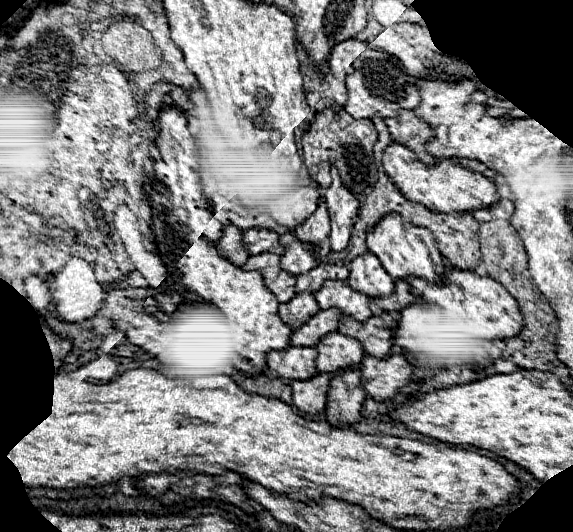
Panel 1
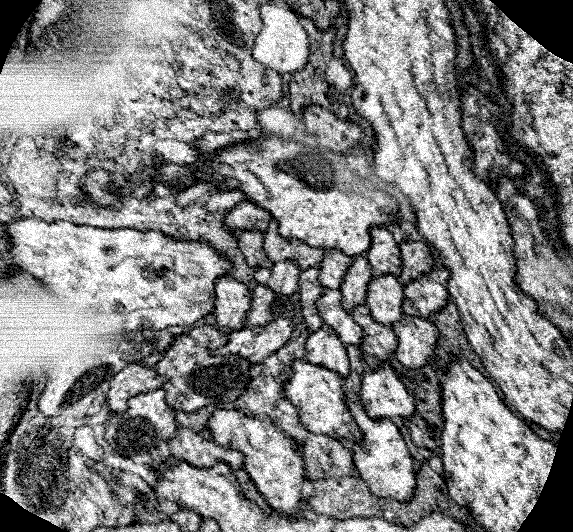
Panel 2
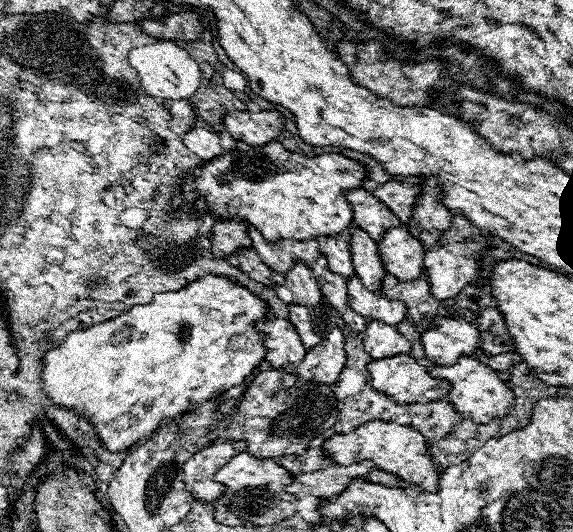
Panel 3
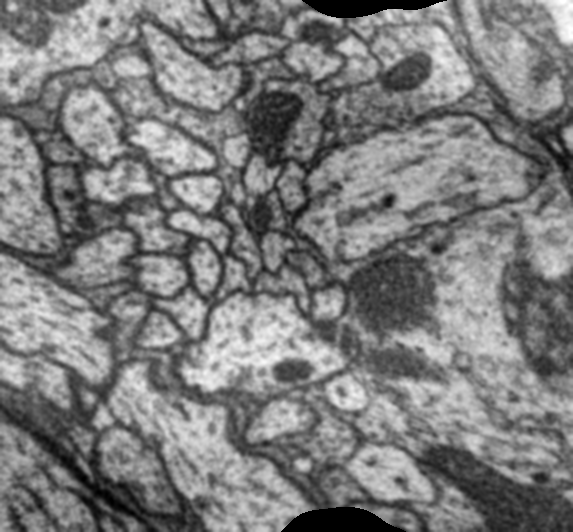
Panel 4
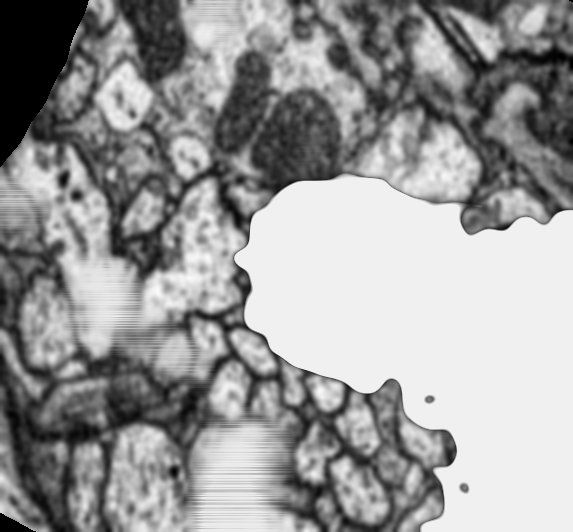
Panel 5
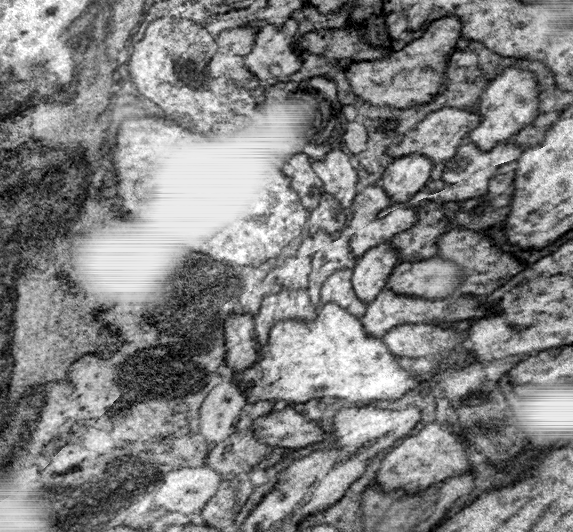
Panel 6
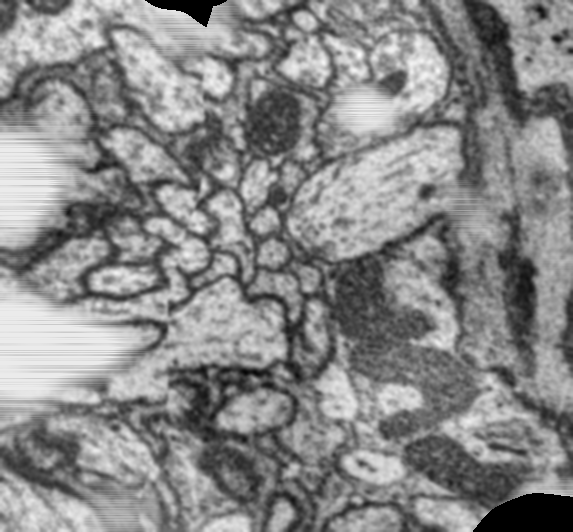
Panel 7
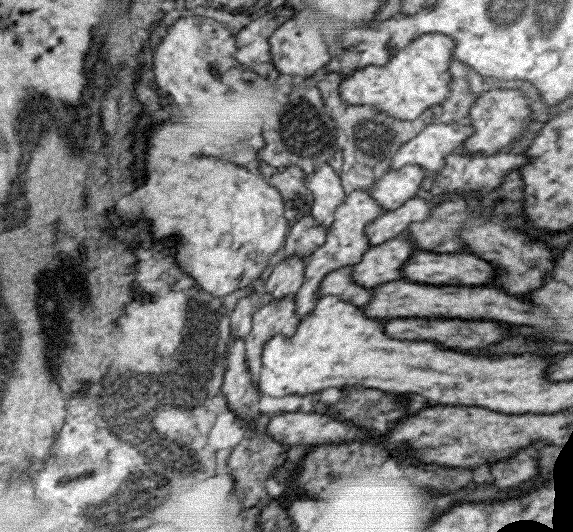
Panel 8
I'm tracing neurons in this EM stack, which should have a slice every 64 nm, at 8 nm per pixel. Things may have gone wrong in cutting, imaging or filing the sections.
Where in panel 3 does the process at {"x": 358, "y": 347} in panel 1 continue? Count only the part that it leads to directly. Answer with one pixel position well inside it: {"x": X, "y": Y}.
{"x": 401, "y": 255}

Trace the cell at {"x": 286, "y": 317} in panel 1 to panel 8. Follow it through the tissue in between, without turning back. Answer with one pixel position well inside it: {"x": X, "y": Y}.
{"x": 336, "y": 282}

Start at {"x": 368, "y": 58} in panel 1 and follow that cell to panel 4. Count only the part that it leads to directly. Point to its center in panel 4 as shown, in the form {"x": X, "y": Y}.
{"x": 311, "y": 31}

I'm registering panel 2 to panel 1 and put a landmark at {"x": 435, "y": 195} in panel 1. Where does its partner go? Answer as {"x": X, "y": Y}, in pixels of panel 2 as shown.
{"x": 269, "y": 445}

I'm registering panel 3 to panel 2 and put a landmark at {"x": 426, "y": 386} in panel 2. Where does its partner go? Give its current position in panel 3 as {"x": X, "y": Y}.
{"x": 469, "y": 303}

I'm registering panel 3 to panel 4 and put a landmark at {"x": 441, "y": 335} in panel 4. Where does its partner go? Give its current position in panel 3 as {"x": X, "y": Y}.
{"x": 123, "y": 207}

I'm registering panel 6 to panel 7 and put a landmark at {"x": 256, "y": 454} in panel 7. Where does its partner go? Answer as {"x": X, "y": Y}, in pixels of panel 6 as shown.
{"x": 298, "y": 466}

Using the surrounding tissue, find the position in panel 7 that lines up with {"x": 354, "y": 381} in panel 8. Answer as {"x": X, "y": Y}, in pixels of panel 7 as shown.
{"x": 179, "y": 367}

